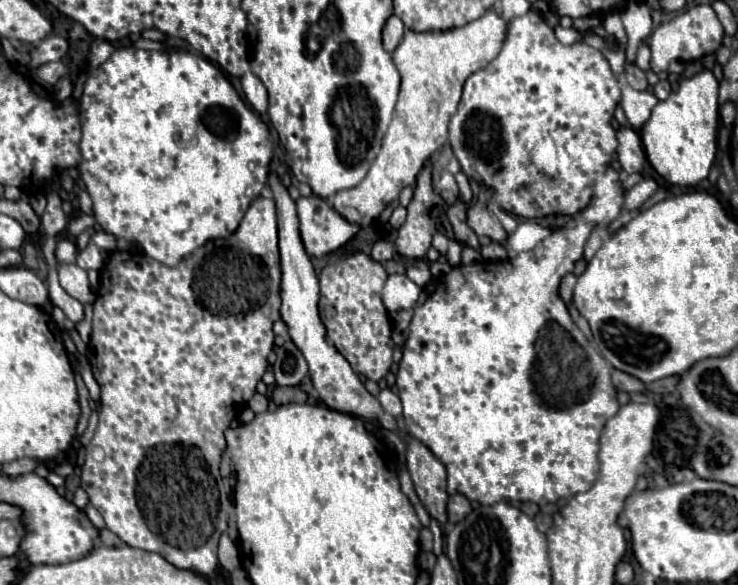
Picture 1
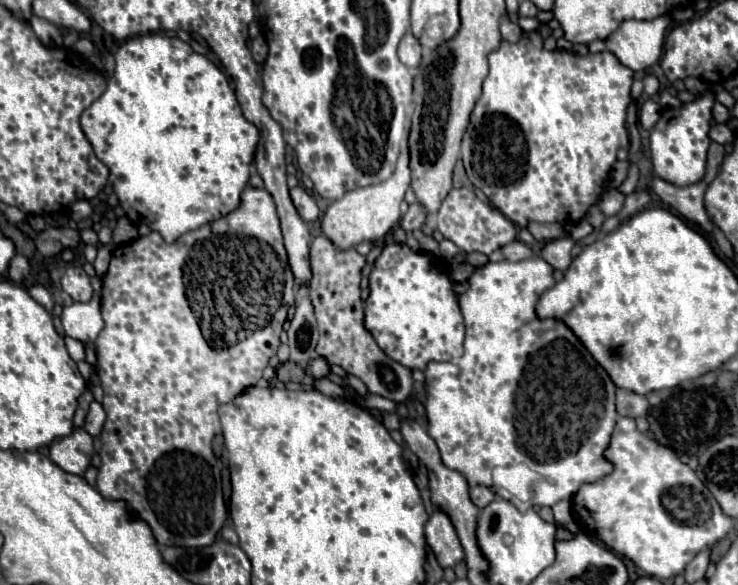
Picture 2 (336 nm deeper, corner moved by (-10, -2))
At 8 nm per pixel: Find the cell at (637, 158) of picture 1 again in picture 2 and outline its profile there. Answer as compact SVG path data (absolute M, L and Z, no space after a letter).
M654 178L652 190L666 202L675 213L698 224L704 232L712 232L712 222L704 210L704 180L692 186L672 186L660 178Z

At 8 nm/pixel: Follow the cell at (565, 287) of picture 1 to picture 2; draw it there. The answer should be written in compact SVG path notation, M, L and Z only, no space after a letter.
M558 238L558 240L554 240L554 242L544 244L544 248L540 250L540 256L542 256L552 268L566 270L566 268L568 268L568 262L572 262L572 256L570 256L572 246L574 246L574 242L572 242L570 238Z

